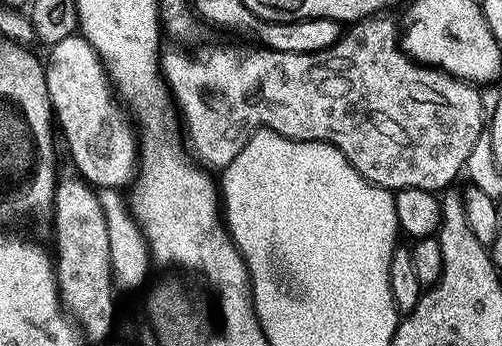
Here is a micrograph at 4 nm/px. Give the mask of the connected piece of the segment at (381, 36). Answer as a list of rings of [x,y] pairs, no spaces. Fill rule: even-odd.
[[[373,16],[363,18],[361,22],[351,23],[332,47],[313,54],[274,51],[265,48],[239,50],[236,46],[212,46],[209,50],[198,51],[197,54],[187,54],[184,50],[165,49],[160,56],[160,69],[174,99],[175,109],[182,119],[182,126],[186,131],[186,145],[192,157],[209,171],[223,171],[224,167],[229,166],[234,160],[234,156],[242,152],[250,136],[254,136],[258,130],[265,129],[278,132],[296,142],[329,142],[331,146],[337,146],[346,156],[346,160],[350,160],[352,167],[374,186],[381,186],[393,192],[410,188],[433,192],[443,192],[449,189],[455,183],[452,181],[462,174],[468,157],[474,150],[475,144],[478,143],[479,134],[486,128],[486,115],[480,99],[481,91],[473,83],[464,82],[453,75],[433,69],[431,66],[421,65],[408,57],[400,47],[401,35],[398,33],[398,26],[396,30],[395,24],[384,17],[388,16]]]

